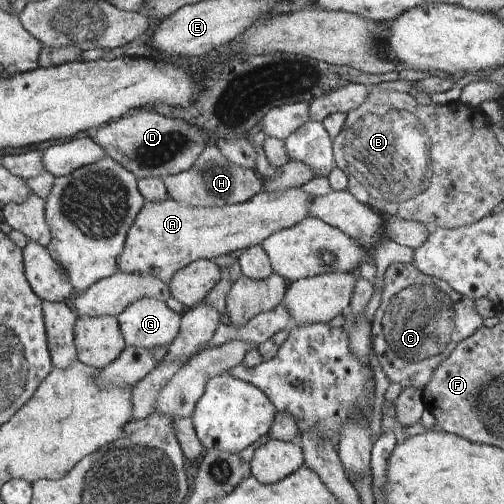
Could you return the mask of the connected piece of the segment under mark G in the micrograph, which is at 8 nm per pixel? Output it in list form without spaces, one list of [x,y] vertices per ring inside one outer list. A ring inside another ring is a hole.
[[[153,298],[136,300],[117,318],[126,339],[126,346],[169,346],[179,336],[180,314],[172,312],[164,302]]]

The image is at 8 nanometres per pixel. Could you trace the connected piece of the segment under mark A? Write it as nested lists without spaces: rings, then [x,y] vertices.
[[[300,186],[278,190],[278,192],[262,190],[246,202],[221,207],[191,207],[176,202],[176,199],[170,197],[160,202],[148,201],[140,210],[127,234],[126,245],[118,258],[119,270],[128,274],[153,274],[165,283],[169,283],[176,272],[195,260],[210,260],[230,254],[235,250],[244,250],[244,248],[260,245],[271,234],[299,225],[300,222],[311,216],[311,206],[314,201],[315,197],[302,190]]]

